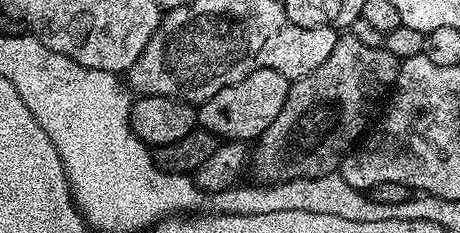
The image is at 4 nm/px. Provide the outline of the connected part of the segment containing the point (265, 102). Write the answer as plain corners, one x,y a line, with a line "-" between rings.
255,70
247,74
243,82
235,82
235,86
227,86
210,100
201,103
197,108
197,123
225,142
256,141
267,130
267,126
279,118
279,110
283,110
287,102
290,83
286,76
279,74
279,70

